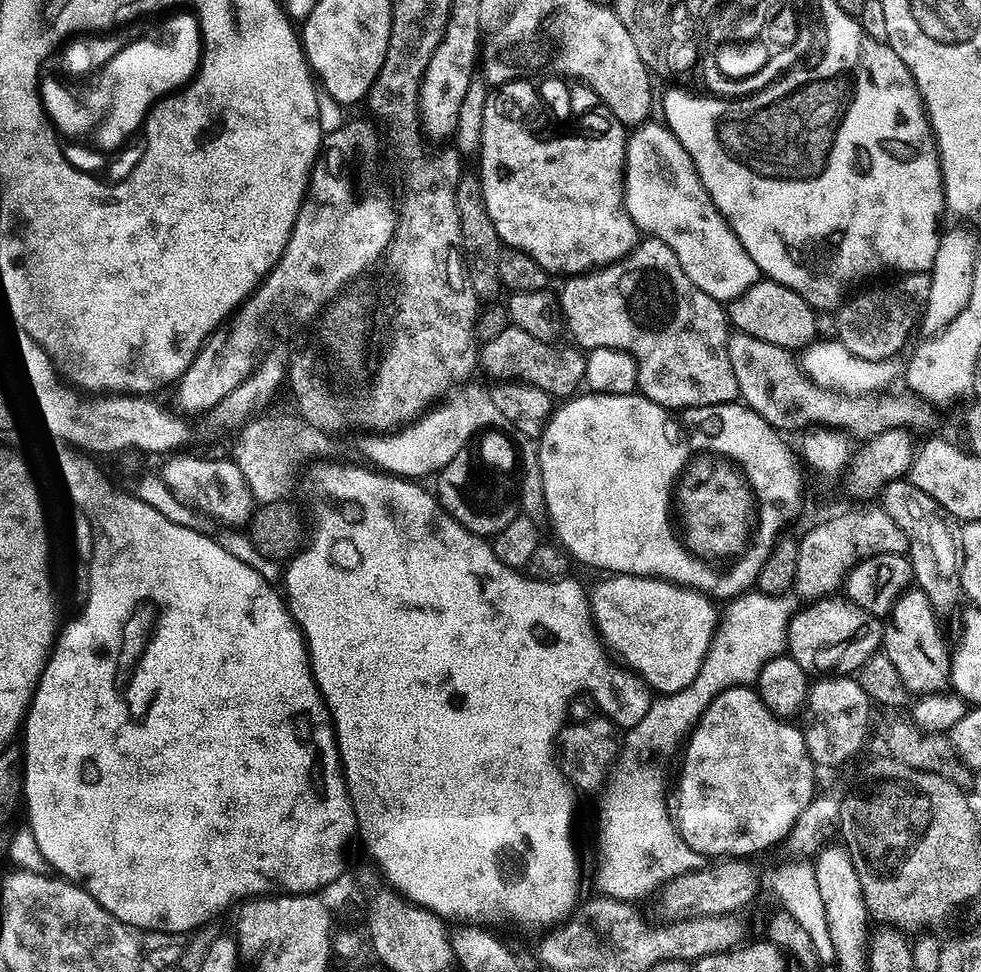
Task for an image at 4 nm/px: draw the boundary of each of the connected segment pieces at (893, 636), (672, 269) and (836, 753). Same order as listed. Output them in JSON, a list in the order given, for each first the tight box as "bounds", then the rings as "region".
[{"bounds":[882,586,950,694],"region":[[[912,586],[896,597],[882,624],[882,651],[894,664],[909,694],[941,693],[949,687],[950,652],[935,630],[934,609],[926,594]]]},{"bounds":[603,238,740,410],"region":[[[644,238],[621,260],[603,267],[610,272],[610,348],[614,342],[614,348],[628,352],[636,360],[639,395],[673,410],[733,403],[740,395],[740,387],[728,362],[725,309],[721,301],[710,298],[686,278],[674,250],[666,242]]]},{"bounds":[802,674,870,769],"region":[[[828,674],[817,680],[820,680],[817,684],[815,681],[808,686],[802,709],[802,731],[813,765],[823,769],[844,763],[857,750],[868,728],[870,701],[866,690],[851,675]]]}]

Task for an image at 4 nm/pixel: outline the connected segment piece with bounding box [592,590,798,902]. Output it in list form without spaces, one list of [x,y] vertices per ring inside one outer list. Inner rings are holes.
[[[749,590],[746,592],[741,592],[738,596],[733,596],[727,601],[726,607],[728,610],[719,617],[716,632],[712,635],[712,641],[708,647],[708,653],[704,656],[704,661],[702,662],[700,669],[698,670],[696,677],[686,685],[682,690],[677,692],[670,692],[661,695],[656,698],[656,701],[649,706],[644,712],[644,717],[640,721],[633,723],[631,727],[627,729],[626,735],[628,737],[623,737],[622,743],[618,748],[618,755],[616,757],[615,764],[612,765],[612,771],[608,773],[607,781],[599,793],[600,796],[600,821],[596,824],[596,873],[593,874],[592,880],[596,883],[596,892],[602,896],[609,896],[615,900],[626,900],[629,902],[637,902],[643,896],[648,896],[652,891],[655,893],[657,890],[663,889],[665,884],[671,882],[674,878],[679,876],[684,876],[688,872],[693,872],[696,869],[701,869],[705,867],[706,858],[702,853],[694,851],[690,846],[686,846],[684,839],[680,837],[680,832],[676,829],[675,824],[672,823],[672,813],[670,811],[670,800],[666,795],[666,788],[664,792],[664,768],[659,764],[659,760],[671,750],[672,747],[679,745],[681,741],[687,737],[688,733],[695,728],[697,722],[700,720],[701,714],[706,711],[710,706],[710,702],[714,702],[714,698],[718,698],[718,694],[722,694],[726,690],[731,688],[743,688],[745,686],[755,685],[756,680],[760,676],[760,670],[766,662],[775,658],[775,656],[781,655],[785,651],[786,643],[788,641],[788,621],[792,617],[792,613],[797,611],[798,604],[791,595],[783,594],[781,596],[771,596],[765,592],[757,592],[755,590]]]

